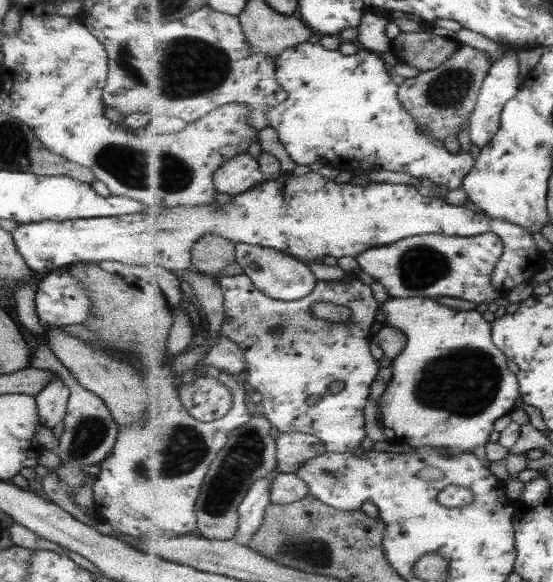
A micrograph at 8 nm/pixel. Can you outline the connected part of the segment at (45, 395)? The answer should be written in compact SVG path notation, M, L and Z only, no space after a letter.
M53 375L41 390L34 394L34 401L39 415L39 423L48 429L62 421L66 411L69 388L57 375Z

